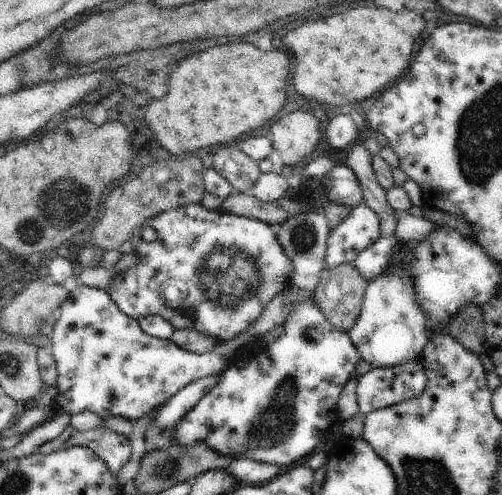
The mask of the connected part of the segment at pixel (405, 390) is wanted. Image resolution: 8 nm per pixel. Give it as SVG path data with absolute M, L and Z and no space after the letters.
M420 360L406 362L404 366L378 368L358 378L356 400L360 416L408 402L422 394L426 388L426 372Z

